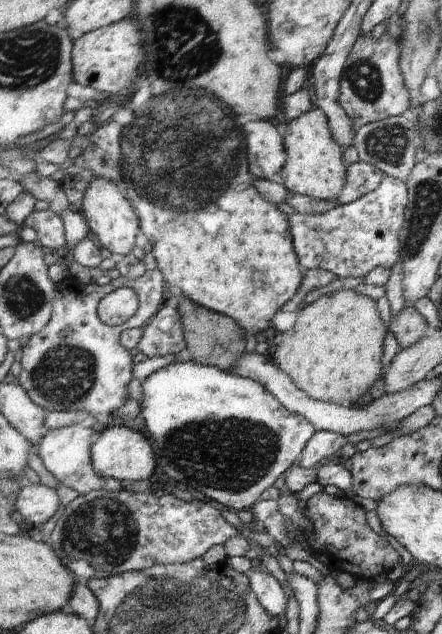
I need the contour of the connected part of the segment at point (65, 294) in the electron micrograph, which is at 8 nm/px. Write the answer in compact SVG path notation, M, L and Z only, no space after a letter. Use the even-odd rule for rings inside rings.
M159 267L148 270L137 280L120 277L106 286L67 277L58 284L52 321L24 346L20 383L48 412L88 411L93 416L91 425L100 432L114 425L131 398L130 383L134 379L134 356L122 343L122 335L132 328L145 328L158 315L168 299L168 286L165 273ZM124 287L134 289L140 296L139 312L122 325L106 325L100 319L100 305L107 295Z

